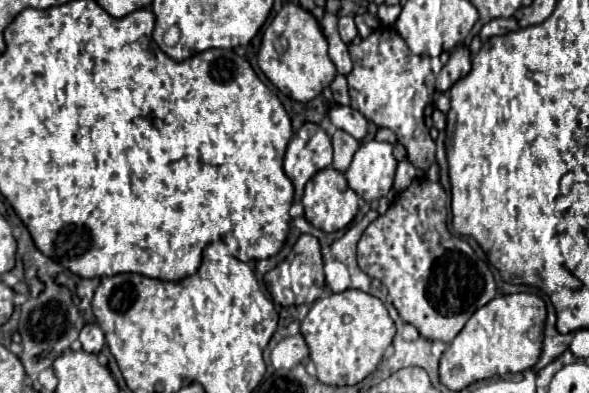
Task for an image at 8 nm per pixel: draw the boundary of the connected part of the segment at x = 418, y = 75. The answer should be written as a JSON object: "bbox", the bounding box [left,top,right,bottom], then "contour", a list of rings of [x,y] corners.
{"bbox":[347,26,443,168],"contour":[[[389,26],[373,30],[359,44],[349,44],[349,54],[353,60],[353,70],[347,76],[351,106],[379,128],[395,132],[413,166],[429,168],[435,160],[435,142],[425,125],[424,110],[433,93],[429,86],[436,83],[443,68],[440,58],[411,54],[399,32]]]}

